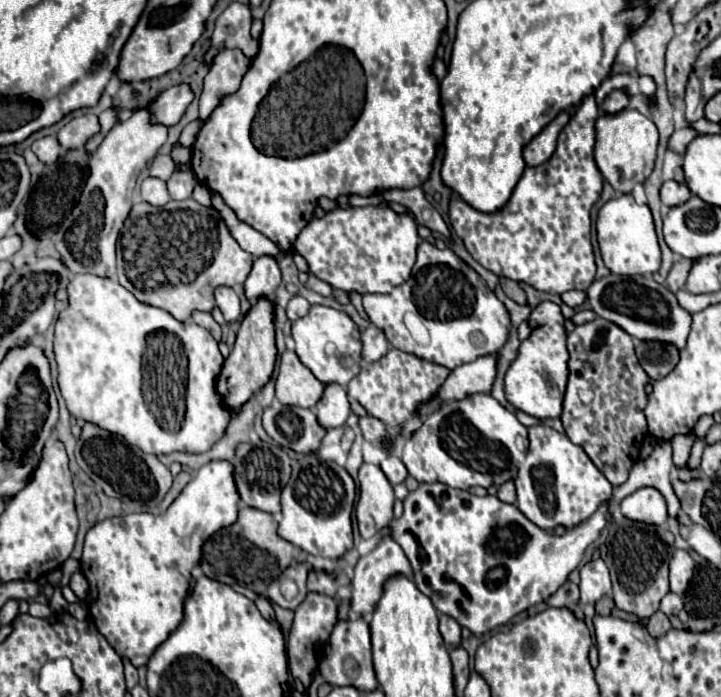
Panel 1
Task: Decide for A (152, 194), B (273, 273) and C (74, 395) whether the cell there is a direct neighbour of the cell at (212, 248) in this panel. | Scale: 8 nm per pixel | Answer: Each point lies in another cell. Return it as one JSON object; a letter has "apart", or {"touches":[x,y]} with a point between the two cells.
{"A":{"touches":[154,204]},"B":{"touches":[249,272]},"C":{"touches":[152,304]}}

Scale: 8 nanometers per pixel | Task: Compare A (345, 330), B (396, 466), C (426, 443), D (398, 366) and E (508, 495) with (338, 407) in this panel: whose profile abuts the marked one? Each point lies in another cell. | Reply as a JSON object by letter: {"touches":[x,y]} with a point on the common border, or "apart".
{"A":{"touches":[336,383]},"B":"apart","C":"apart","D":{"touches":[346,393]},"E":"apart"}

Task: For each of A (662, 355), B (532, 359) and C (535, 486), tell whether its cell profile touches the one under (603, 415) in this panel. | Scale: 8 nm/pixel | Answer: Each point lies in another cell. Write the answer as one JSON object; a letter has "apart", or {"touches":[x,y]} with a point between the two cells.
{"A":{"touches":[639,362]},"B":{"touches":[568,374]},"C":{"touches":[589,459]}}

